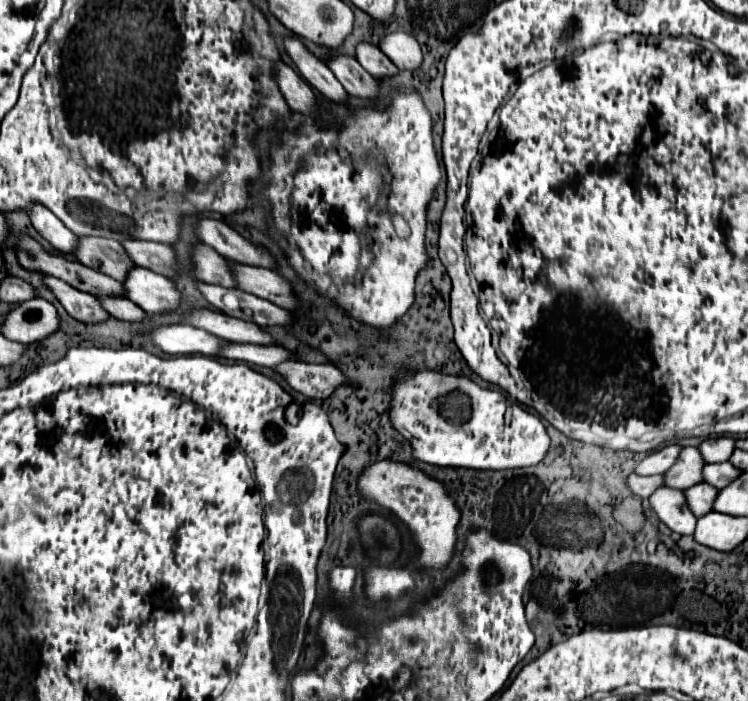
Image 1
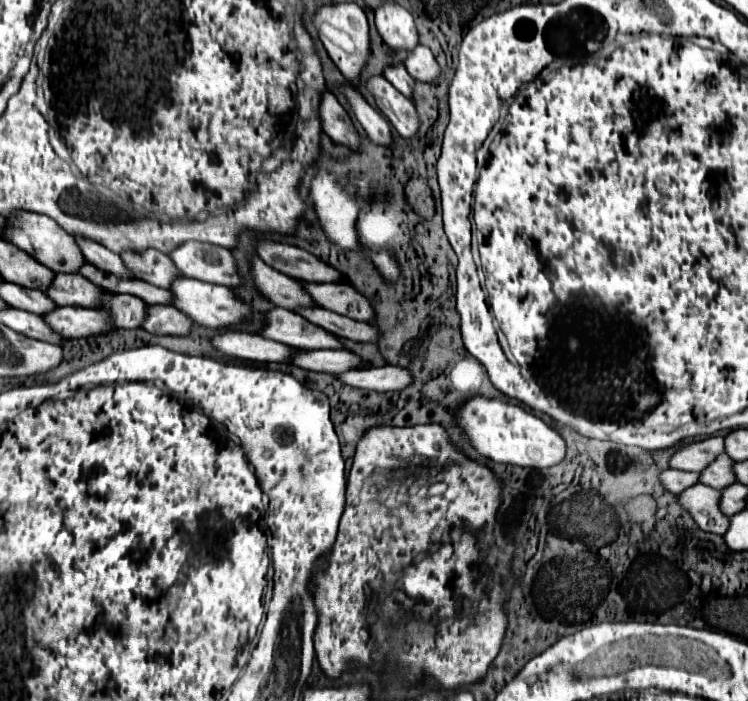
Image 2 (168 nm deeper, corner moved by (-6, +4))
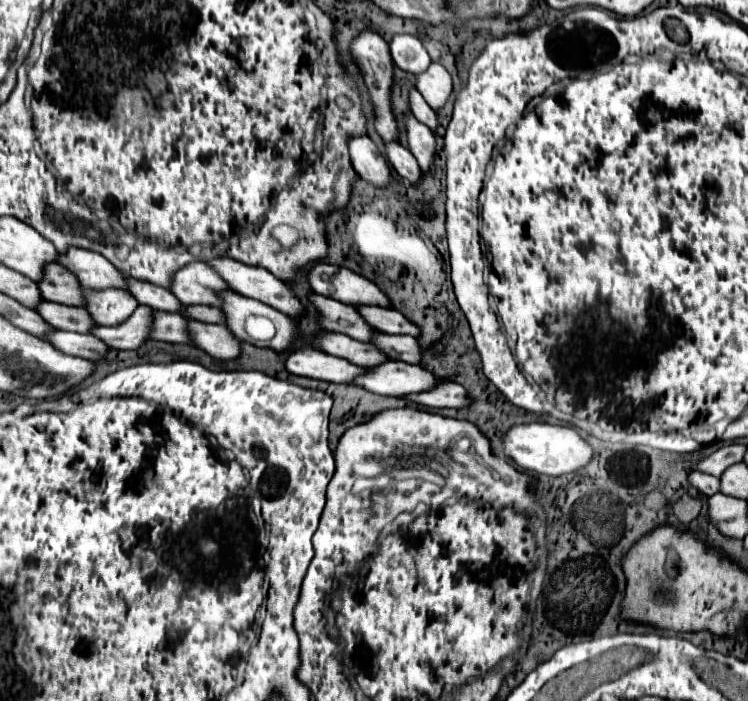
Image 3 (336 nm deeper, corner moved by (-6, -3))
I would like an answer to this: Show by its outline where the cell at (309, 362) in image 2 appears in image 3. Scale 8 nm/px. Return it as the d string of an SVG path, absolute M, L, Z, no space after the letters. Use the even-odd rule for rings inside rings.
M386 361L382 365L364 369L362 375L354 377L352 385L364 387L378 395L404 395L410 391L424 391L432 383L440 381L434 375L428 375L418 365L408 365L404 361Z

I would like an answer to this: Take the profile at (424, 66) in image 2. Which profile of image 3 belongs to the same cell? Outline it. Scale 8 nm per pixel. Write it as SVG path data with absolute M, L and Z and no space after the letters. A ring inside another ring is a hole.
M430 63L430 67L416 75L416 89L424 95L430 107L436 111L444 107L446 99L452 93L452 79L450 73L440 63Z

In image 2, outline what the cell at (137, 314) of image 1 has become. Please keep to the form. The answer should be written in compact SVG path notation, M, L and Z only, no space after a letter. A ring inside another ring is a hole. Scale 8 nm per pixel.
M148 306L148 316L144 320L144 330L150 334L172 334L188 336L194 322L188 322L184 312L172 306Z

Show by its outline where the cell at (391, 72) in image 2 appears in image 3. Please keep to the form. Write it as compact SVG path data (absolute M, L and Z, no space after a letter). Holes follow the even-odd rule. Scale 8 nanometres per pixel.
M416 87L410 89L408 97L410 97L410 111L414 113L414 117L416 117L420 123L428 125L428 127L434 131L434 127L436 127L436 123L438 123L434 109L424 101L424 97L418 93Z

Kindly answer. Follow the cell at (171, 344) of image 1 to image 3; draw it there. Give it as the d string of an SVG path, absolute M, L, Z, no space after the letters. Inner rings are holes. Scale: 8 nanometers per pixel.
M294 349L286 353L284 367L292 375L312 377L330 383L350 383L356 375L360 375L360 371L364 371L362 367L356 367L346 359L324 355L316 349Z

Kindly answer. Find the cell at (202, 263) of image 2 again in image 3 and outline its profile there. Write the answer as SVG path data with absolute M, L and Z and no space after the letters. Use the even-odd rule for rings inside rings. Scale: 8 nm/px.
M212 259L206 261L216 275L220 275L228 287L244 297L262 301L286 315L298 315L302 311L300 301L294 297L290 287L262 267L244 265L234 259Z

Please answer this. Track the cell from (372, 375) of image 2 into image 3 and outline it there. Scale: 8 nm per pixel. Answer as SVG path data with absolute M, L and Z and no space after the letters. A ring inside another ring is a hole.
M440 381L428 391L402 395L402 399L408 399L418 405L426 405L426 407L456 407L456 409L466 407L470 403L466 397L466 389L454 381L444 381L444 383Z

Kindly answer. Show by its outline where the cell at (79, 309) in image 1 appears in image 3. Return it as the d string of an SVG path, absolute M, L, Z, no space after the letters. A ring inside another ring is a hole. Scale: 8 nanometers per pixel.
M152 311L152 339L168 341L168 343L190 343L188 339L188 319L180 317L180 313L168 311Z

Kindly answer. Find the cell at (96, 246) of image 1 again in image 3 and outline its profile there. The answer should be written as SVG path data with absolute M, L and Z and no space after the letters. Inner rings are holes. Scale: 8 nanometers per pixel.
M202 261L188 263L184 269L178 269L172 275L172 283L168 291L182 303L182 305L196 305L208 303L216 305L216 291L222 291L224 283L220 283L218 275L212 275Z

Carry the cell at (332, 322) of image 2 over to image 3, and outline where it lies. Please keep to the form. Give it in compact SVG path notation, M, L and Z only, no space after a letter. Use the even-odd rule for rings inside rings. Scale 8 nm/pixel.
M376 333L370 339L372 345L382 349L382 353L390 359L406 361L406 363L418 363L420 361L420 351L416 347L416 337L410 335L386 335L386 333Z

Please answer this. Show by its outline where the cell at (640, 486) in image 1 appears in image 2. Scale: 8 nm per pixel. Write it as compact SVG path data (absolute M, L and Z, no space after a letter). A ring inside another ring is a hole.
M668 468L662 472L660 476L662 484L666 490L674 492L674 494L680 494L684 492L684 488L690 488L692 484L698 484L700 482L700 472L684 472L684 470L674 470L674 468Z

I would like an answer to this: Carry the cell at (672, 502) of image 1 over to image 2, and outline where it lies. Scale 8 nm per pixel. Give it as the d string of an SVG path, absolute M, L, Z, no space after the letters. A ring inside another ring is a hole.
M696 484L680 494L680 504L692 514L702 530L714 534L724 534L728 530L728 516L720 512L720 490Z

